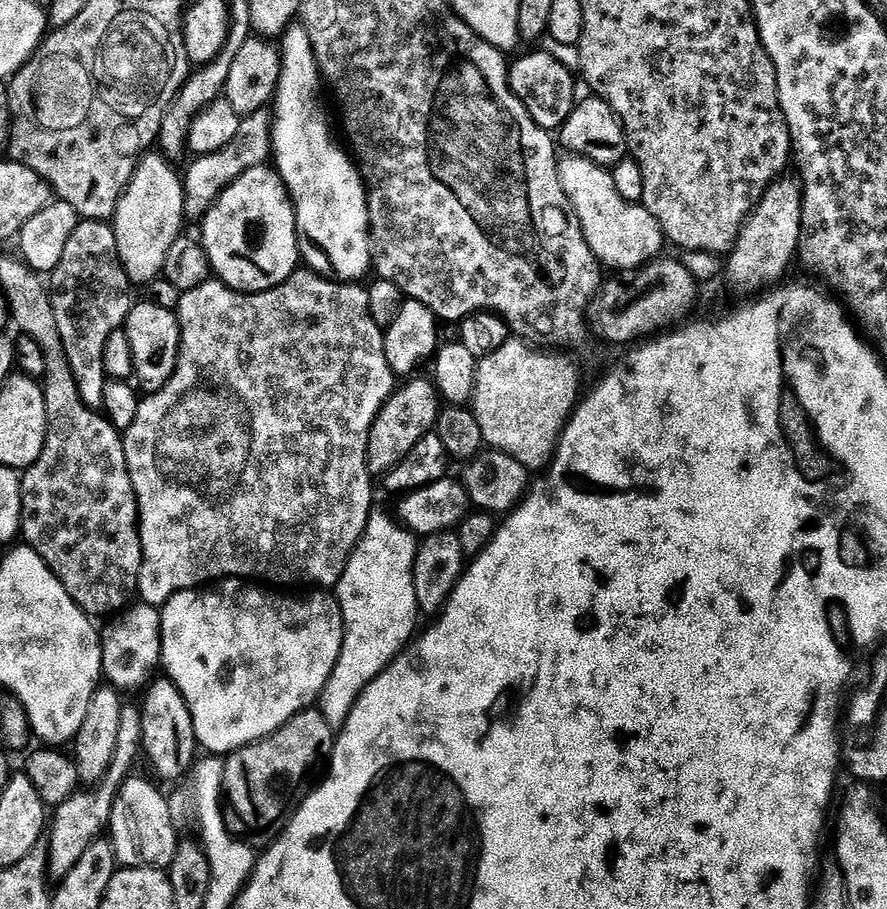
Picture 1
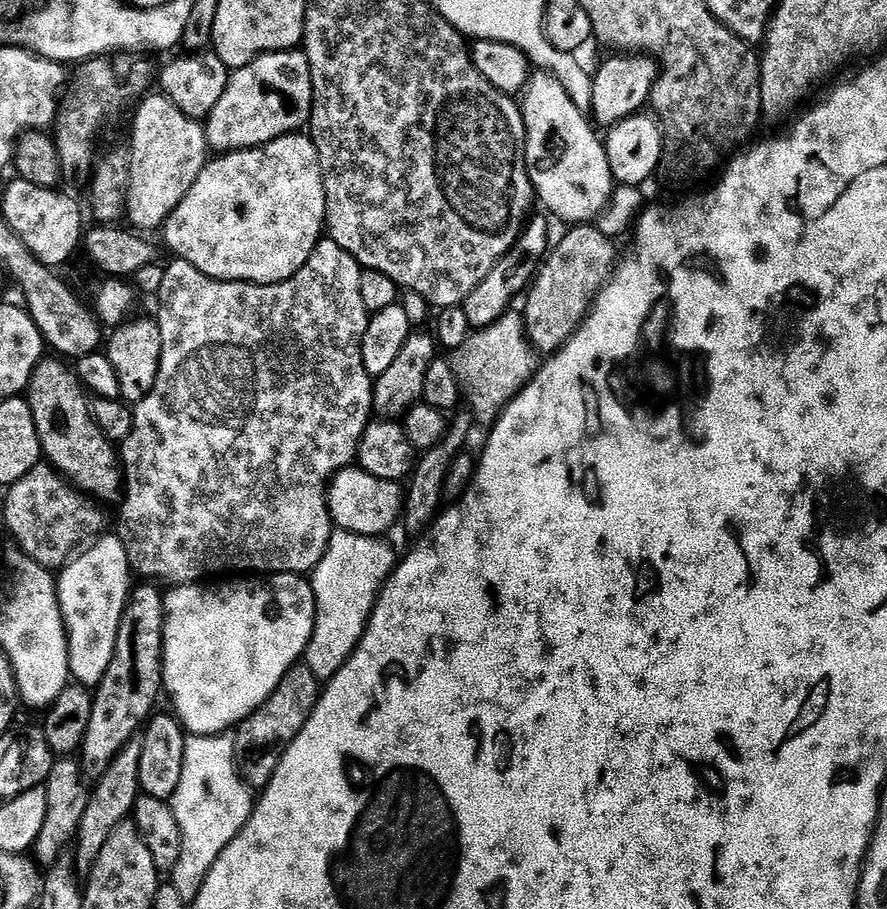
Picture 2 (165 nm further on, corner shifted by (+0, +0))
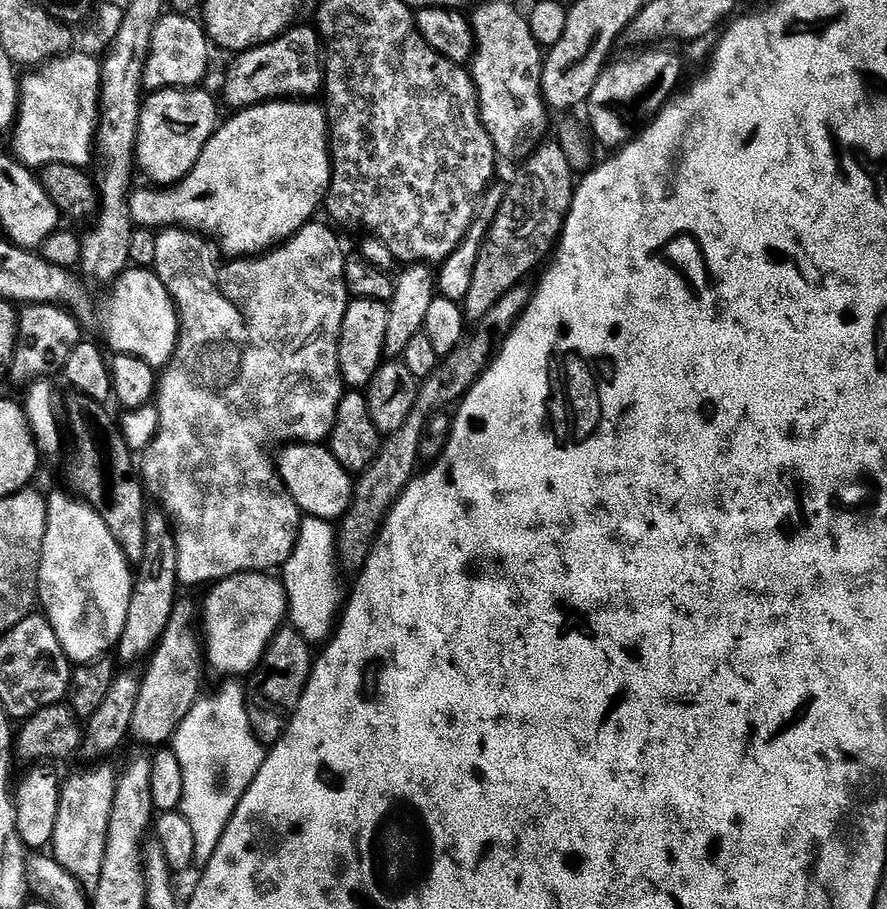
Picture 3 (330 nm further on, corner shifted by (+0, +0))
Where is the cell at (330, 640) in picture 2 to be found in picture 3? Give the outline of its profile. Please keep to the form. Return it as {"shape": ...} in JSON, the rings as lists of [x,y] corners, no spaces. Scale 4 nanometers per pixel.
{"shape":[[[305,519],[300,533],[300,543],[282,568],[285,577],[292,576],[292,584],[290,580],[287,585],[291,627],[297,629],[312,646],[325,643],[326,637],[333,631],[342,612],[342,596],[340,600],[340,588],[335,584],[335,560],[338,560],[338,556],[334,551],[334,545],[337,540],[337,529],[329,521]]]}

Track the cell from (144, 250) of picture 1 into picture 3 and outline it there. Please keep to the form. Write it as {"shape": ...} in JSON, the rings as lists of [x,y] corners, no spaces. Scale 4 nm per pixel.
{"shape":[[[166,88],[162,92],[151,93],[143,101],[140,109],[140,130],[137,134],[136,158],[139,167],[153,180],[156,186],[175,186],[194,170],[198,158],[218,127],[216,120],[216,100],[204,90],[185,90],[183,88]]]}

